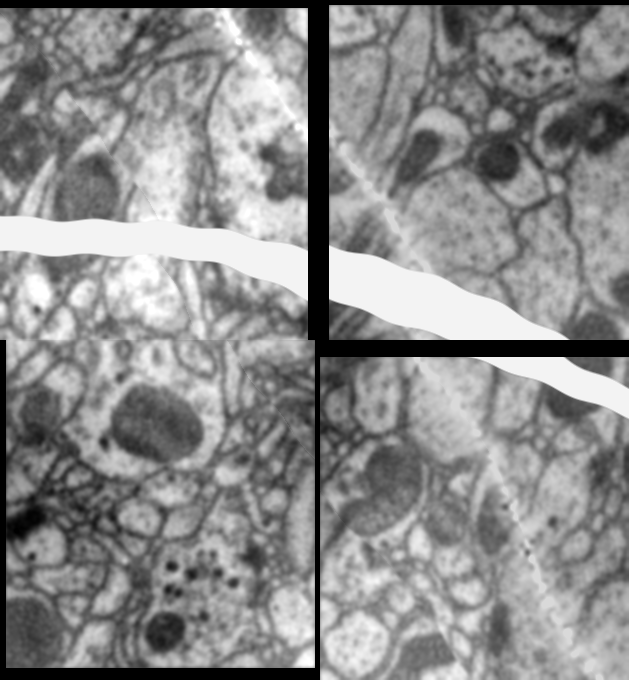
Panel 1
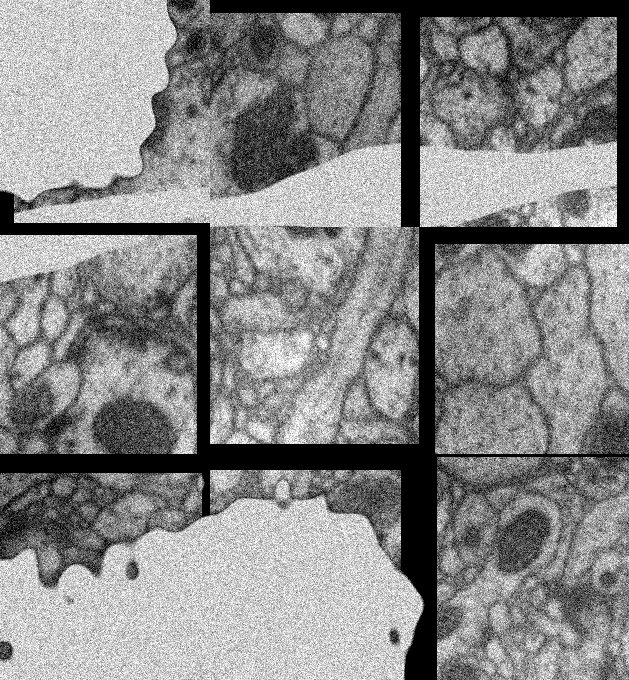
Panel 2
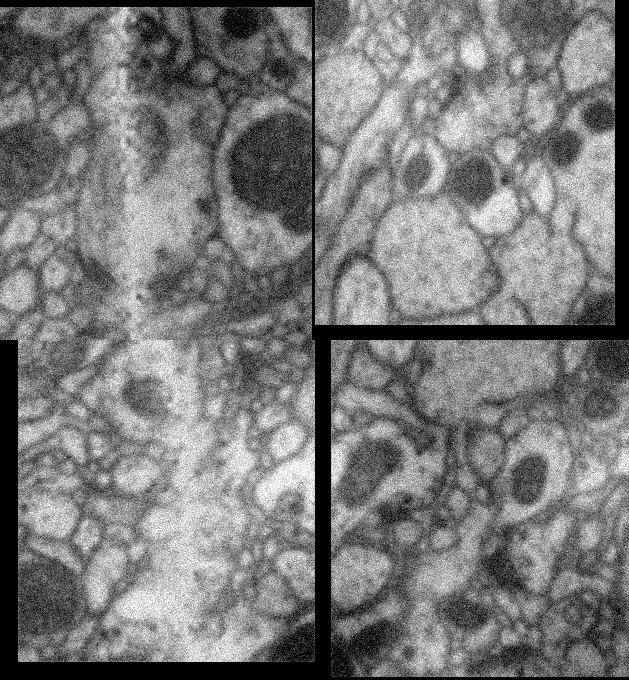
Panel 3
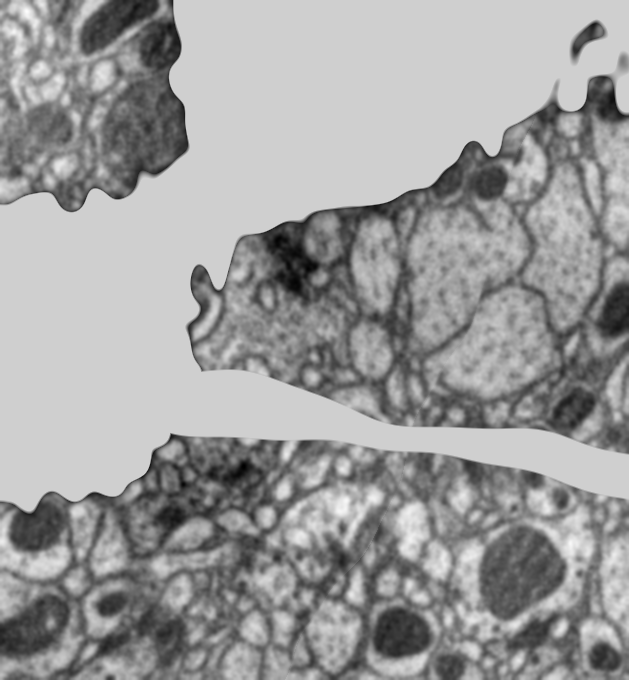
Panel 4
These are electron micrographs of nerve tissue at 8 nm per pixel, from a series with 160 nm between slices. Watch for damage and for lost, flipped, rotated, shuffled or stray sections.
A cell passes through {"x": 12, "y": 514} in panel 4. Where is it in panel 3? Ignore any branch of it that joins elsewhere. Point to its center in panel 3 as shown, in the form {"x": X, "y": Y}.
{"x": 52, "y": 516}

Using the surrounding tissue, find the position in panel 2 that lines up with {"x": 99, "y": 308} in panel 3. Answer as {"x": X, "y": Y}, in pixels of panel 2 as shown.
{"x": 102, "y": 313}

